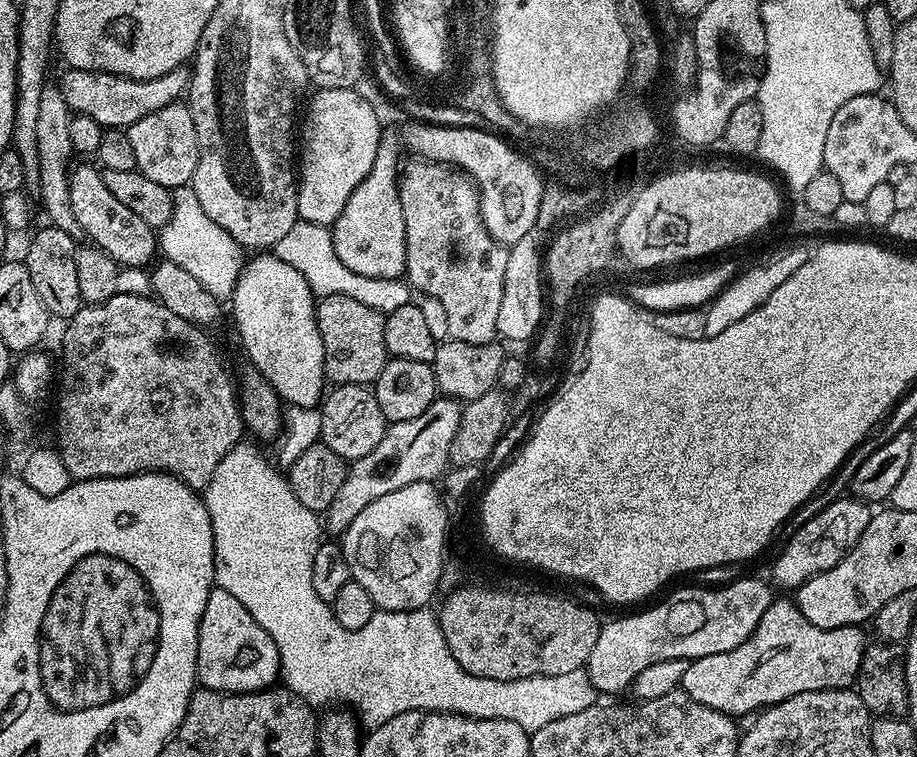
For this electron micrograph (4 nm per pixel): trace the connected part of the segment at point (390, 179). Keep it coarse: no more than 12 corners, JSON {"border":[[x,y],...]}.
{"border":[[385,135],[332,225],[362,278],[406,266],[400,148]]}

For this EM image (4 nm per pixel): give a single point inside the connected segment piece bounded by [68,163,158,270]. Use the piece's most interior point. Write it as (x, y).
(114, 228)

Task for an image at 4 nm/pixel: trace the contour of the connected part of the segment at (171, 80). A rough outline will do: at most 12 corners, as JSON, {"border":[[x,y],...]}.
{"border":[[187,67],[153,80],[68,68],[69,109],[105,130],[187,93]]}

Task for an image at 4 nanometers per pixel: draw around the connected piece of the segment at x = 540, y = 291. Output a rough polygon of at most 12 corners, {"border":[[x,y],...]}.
{"border":[[508,248],[499,339],[520,344],[546,316],[542,248]]}

